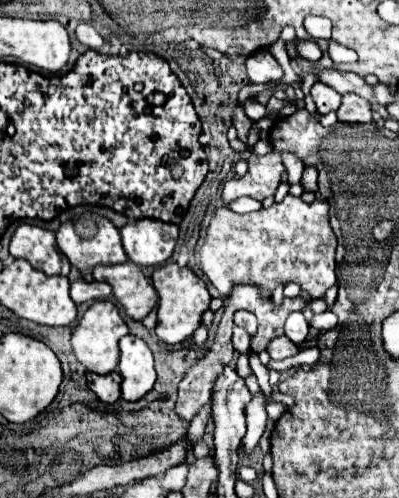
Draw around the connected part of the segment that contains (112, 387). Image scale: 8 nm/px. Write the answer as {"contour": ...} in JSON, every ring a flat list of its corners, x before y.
{"contour":[[87,372,87,382,101,402,111,404,111,402,117,402,121,396,121,374,119,372,109,372,103,376]]}

